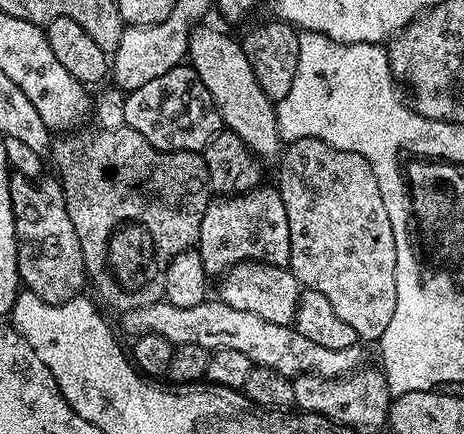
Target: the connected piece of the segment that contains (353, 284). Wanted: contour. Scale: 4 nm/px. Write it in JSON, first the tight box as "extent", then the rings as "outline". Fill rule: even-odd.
{"extent":[278,137,396,342],"outline":[[[303,137],[297,141],[287,142],[278,164],[280,164],[278,192],[286,207],[286,219],[290,227],[290,259],[288,265],[292,274],[297,277],[304,289],[313,289],[318,291],[318,295],[325,297],[330,302],[330,307],[334,307],[338,319],[342,319],[342,323],[354,327],[356,336],[361,342],[379,342],[380,336],[384,334],[387,325],[390,324],[390,318],[393,317],[396,306],[396,280],[394,279],[396,252],[394,251],[394,231],[390,231],[390,215],[386,215],[386,207],[382,204],[382,191],[378,191],[378,179],[374,179],[374,171],[370,167],[370,163],[366,159],[362,159],[362,155],[357,153],[335,149],[313,137]]]}

